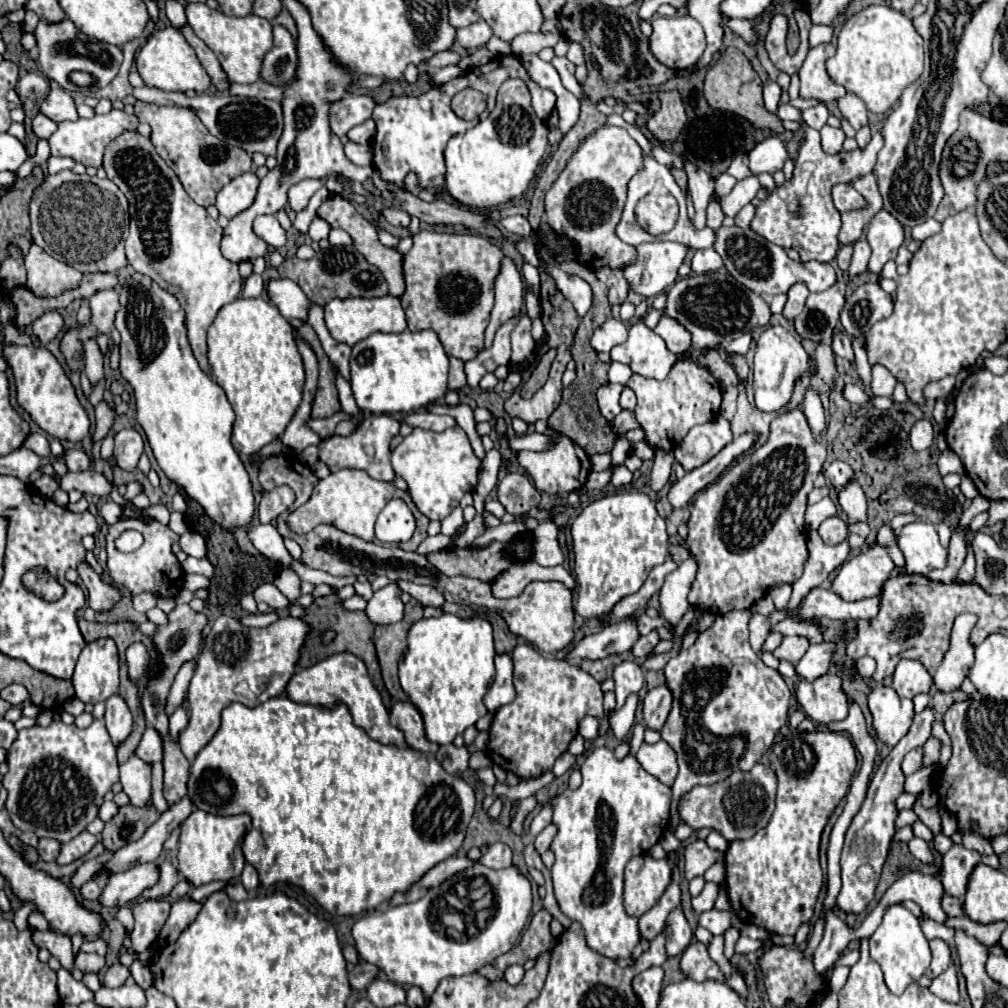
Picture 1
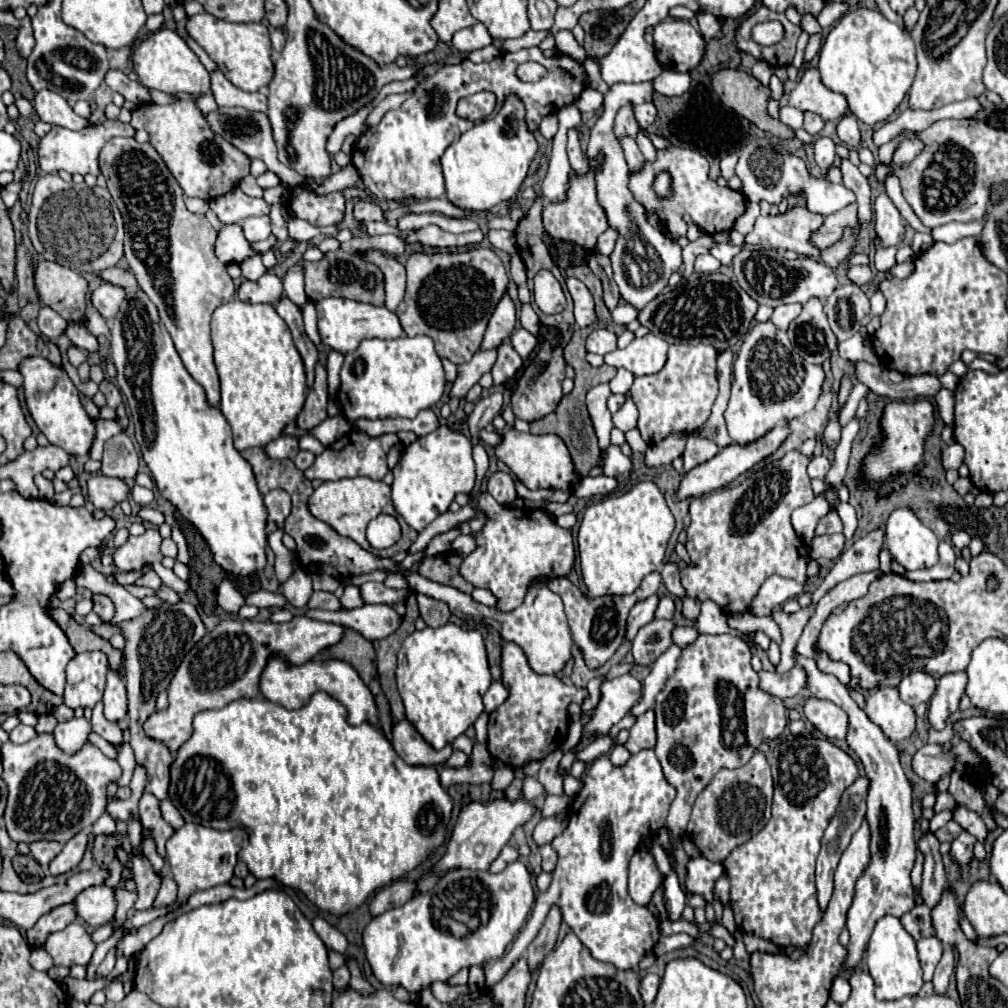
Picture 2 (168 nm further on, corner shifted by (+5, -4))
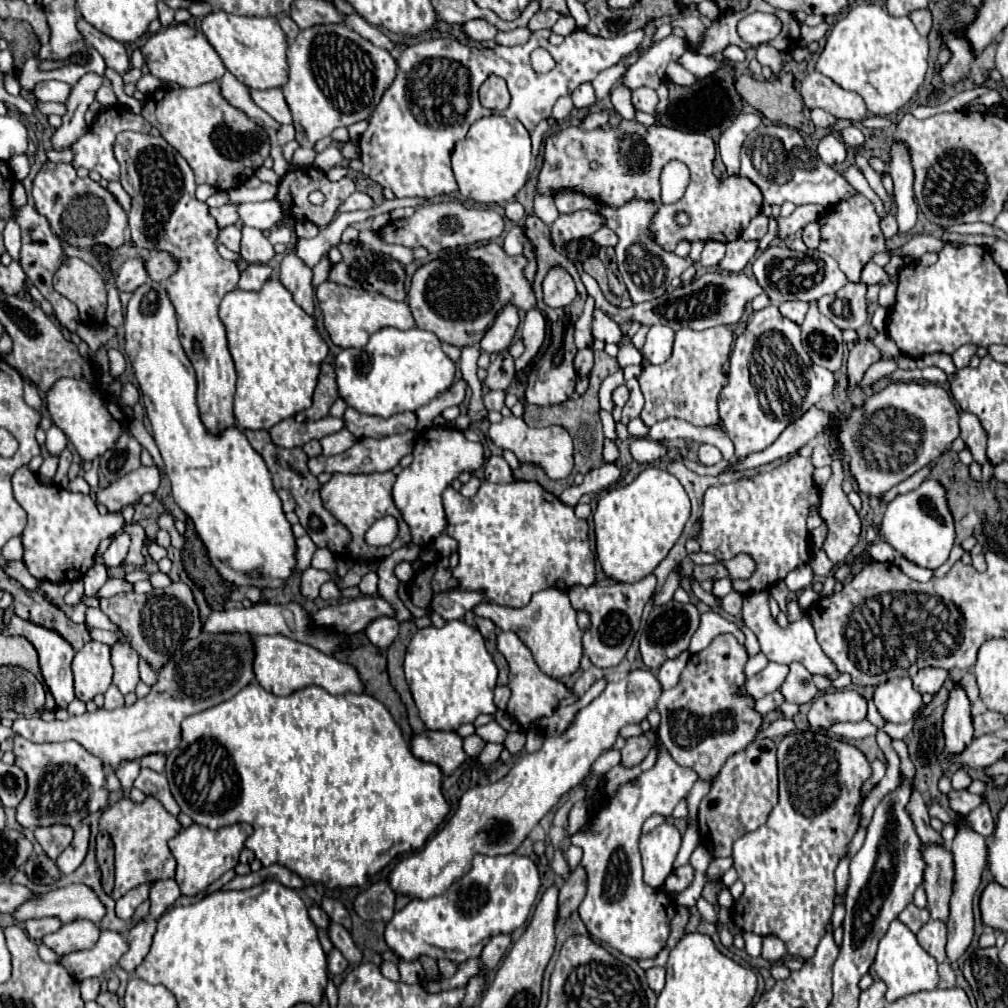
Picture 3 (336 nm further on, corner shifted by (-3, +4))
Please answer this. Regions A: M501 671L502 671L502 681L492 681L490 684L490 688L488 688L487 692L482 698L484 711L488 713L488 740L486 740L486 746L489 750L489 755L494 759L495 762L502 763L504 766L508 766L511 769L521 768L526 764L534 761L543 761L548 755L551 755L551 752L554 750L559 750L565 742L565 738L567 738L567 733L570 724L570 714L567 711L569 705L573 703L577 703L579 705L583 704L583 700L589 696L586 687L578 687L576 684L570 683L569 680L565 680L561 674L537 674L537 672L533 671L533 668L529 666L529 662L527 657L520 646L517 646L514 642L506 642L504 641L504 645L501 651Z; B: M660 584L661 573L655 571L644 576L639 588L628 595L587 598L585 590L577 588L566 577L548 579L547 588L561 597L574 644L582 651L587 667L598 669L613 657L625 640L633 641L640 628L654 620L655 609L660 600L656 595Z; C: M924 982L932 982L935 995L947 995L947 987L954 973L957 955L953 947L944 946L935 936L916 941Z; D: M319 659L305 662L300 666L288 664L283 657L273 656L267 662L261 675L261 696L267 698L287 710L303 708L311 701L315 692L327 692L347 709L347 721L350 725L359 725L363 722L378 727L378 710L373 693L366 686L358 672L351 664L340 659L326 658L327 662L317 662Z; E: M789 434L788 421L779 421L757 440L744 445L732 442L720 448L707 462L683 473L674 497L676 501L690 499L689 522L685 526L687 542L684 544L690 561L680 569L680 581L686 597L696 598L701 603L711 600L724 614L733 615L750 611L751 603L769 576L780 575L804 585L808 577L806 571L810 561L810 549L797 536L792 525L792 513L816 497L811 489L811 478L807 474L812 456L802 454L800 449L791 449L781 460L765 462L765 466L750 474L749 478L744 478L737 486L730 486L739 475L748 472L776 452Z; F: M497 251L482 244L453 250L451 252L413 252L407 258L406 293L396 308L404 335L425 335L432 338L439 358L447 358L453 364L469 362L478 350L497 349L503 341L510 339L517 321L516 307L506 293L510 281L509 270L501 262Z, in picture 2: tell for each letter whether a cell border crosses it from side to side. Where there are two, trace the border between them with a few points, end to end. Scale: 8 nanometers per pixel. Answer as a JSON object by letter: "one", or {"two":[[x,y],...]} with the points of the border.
{"A":{"two":[[502,681],[508,695],[495,709],[488,713]]},"B":{"two":[[655,595],[649,595],[641,599],[628,612],[624,632],[625,639]]},"C":{"two":[[945,946],[942,956],[934,969],[932,981]]},"D":"one","E":{"two":[[729,485],[725,484],[690,499]]},"F":{"two":[[505,292],[495,304],[492,314],[485,325],[483,337],[480,341],[480,349]]}}

